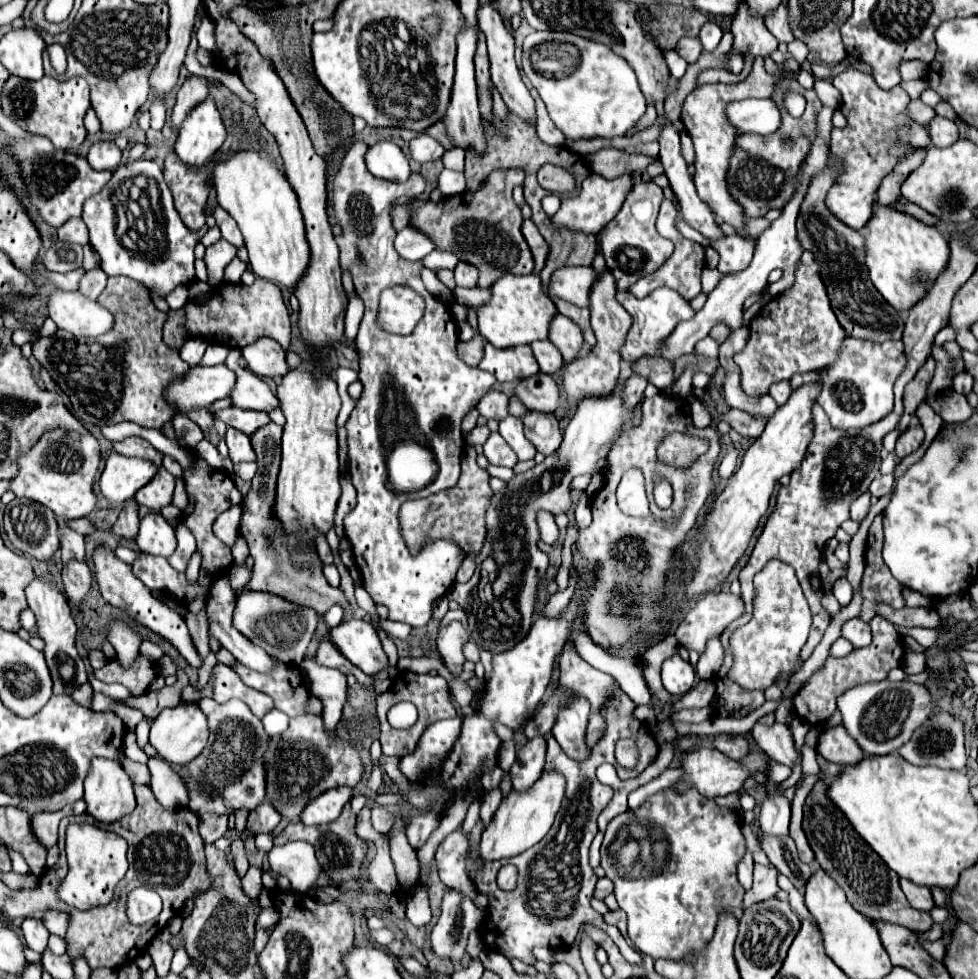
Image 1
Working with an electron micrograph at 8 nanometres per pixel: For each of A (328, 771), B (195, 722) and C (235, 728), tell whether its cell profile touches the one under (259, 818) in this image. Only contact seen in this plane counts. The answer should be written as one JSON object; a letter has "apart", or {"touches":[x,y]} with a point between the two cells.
{"A":{"touches":[275,808]},"B":"apart","C":{"touches":[257,806]}}

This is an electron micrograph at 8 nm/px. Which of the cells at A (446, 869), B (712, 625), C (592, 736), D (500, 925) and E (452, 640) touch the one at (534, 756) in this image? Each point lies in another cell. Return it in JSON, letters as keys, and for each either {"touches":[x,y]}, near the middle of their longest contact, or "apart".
{"A":"apart","B":"apart","C":"apart","D":{"touches":[545,756]},"E":"apart"}

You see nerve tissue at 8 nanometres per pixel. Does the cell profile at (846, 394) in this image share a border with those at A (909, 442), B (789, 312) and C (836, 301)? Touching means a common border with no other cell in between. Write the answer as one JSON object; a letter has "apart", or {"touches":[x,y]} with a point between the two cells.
{"A":"apart","B":{"touches":[821,367]},"C":{"touches":[872,340]}}

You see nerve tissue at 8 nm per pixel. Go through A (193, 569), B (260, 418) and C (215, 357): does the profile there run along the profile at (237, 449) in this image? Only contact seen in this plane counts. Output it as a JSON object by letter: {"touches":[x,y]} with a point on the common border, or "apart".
{"A":"apart","B":{"touches":[238,430]},"C":"apart"}

